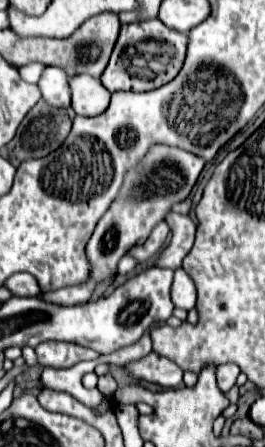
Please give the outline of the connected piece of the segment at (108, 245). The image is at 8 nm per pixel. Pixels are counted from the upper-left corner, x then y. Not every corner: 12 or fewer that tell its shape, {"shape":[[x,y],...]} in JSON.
{"shape":[[154,144],[86,246],[90,282],[40,294],[84,304],[190,194],[204,158]]}

